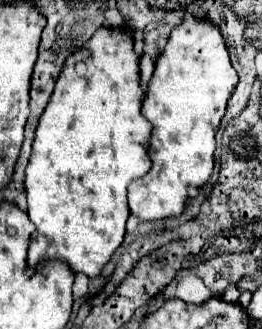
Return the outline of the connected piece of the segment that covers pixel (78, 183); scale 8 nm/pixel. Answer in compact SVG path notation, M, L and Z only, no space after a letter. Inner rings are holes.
M101 28L95 32L95 36L85 44L87 50L87 58L83 56L83 52L75 52L69 56L63 74L57 78L53 96L43 112L43 120L39 120L37 130L35 130L35 140L33 140L33 152L29 156L29 164L25 170L25 194L27 194L27 214L29 220L35 224L35 232L31 234L31 246L29 246L29 260L27 266L35 268L37 264L45 262L45 260L61 260L65 264L69 264L69 268L79 274L83 272L89 278L97 278L103 268L107 266L107 262L111 260L111 256L115 254L115 250L121 246L123 236L125 236L125 222L129 218L129 206L127 206L127 190L129 184L135 178L141 178L149 172L151 168L151 158L149 158L149 136L151 136L151 124L141 116L141 100L143 100L143 92L139 86L139 56L133 50L133 40L129 36L125 36L123 30L107 30Z

